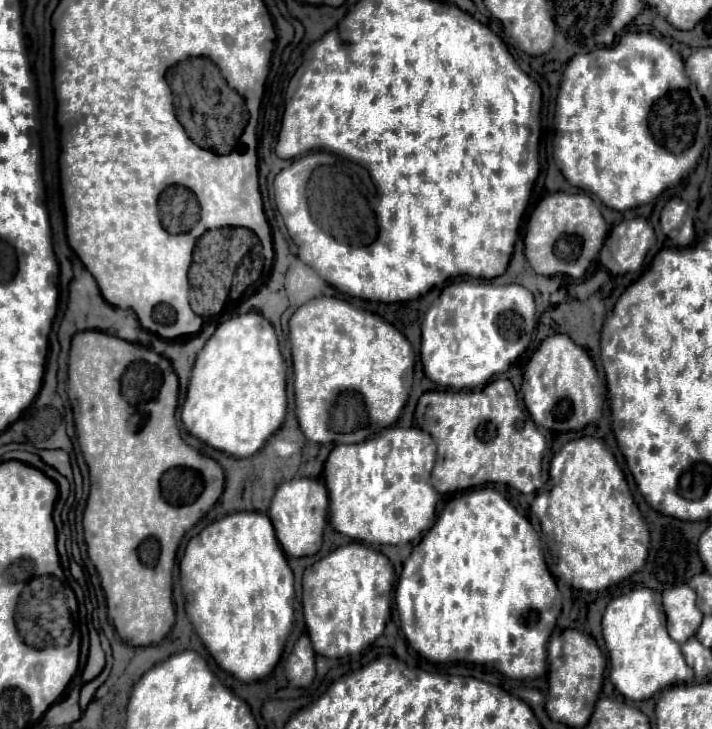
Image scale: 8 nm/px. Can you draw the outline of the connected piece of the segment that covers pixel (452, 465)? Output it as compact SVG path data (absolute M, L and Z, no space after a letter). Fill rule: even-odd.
M494 380L482 390L468 392L424 392L418 400L414 418L416 426L428 432L438 446L432 486L440 494L452 494L456 490L482 486L488 482L508 484L524 494L535 492L543 486L541 463L547 442L528 412L520 408L510 380Z

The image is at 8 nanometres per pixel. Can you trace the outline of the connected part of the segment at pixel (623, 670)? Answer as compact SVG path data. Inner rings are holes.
M636 588L614 598L602 616L602 634L610 656L610 682L630 700L648 700L656 692L692 682L694 670L686 664L680 644L666 630L662 596L650 588Z

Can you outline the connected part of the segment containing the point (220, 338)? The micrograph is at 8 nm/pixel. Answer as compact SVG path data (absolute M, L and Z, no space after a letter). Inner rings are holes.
M248 312L222 322L196 358L188 396L184 402L184 426L190 434L216 450L246 458L258 452L264 442L282 426L286 416L286 366L280 354L272 324L258 312Z

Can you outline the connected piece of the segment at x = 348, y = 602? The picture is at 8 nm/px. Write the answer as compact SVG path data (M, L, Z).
M350 542L336 548L304 572L304 619L316 654L344 658L368 648L390 619L394 570L390 560L372 547Z

